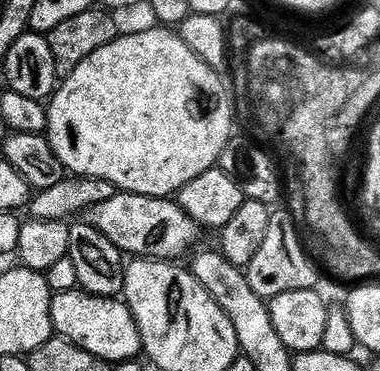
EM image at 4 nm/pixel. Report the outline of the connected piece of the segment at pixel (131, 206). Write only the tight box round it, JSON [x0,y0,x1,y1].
[89,191,201,261]

